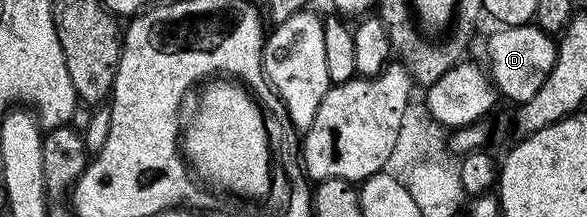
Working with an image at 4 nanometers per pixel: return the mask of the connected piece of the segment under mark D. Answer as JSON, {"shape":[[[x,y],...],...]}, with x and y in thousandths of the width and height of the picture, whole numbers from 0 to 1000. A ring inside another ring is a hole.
{"shape":[[[908,106],[901,111],[871,111],[847,134],[828,184],[828,276],[826,309],[831,318],[831,346],[847,419],[857,447],[876,461],[877,484],[886,484],[934,359],[940,304],[951,263],[947,184],[935,147],[925,147],[922,129]]]}

